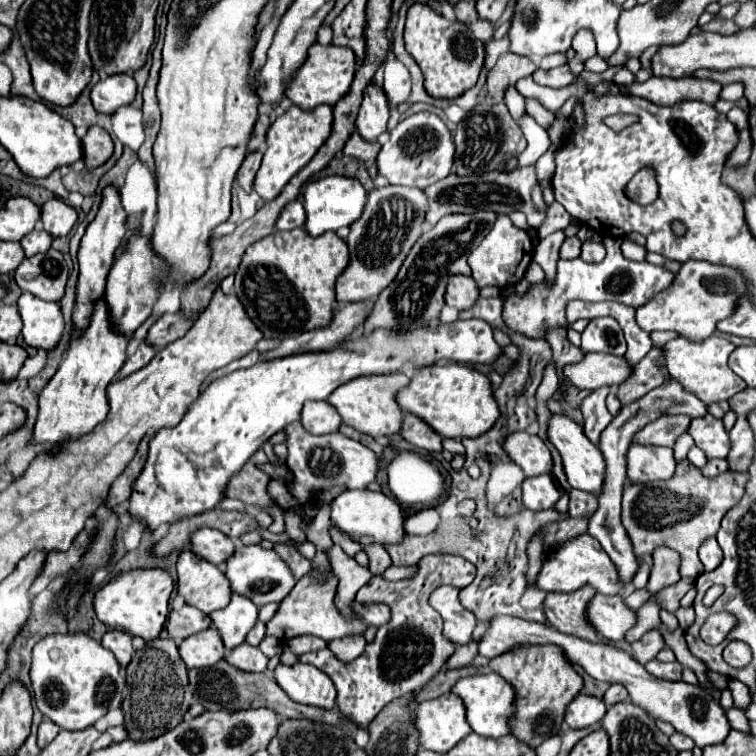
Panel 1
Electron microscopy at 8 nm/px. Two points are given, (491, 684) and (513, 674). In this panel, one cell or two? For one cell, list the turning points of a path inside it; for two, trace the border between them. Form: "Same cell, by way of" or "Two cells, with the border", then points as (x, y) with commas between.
Two cells, with the border (486, 670), (496, 672), (514, 689), (514, 711), (511, 719), (509, 719), (511, 733)

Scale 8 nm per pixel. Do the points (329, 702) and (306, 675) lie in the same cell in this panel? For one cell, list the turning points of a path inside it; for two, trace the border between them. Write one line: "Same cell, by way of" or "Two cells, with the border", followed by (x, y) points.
Same cell, by way of (321, 701), (312, 687)

